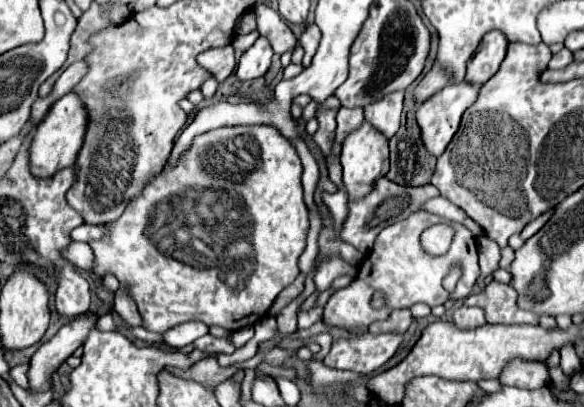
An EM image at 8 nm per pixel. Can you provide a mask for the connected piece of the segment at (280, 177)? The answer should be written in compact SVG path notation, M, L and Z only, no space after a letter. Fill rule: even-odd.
M224 126L196 136L192 148L182 154L182 160L178 160L174 168L164 168L162 174L144 188L144 194L134 198L114 224L108 224L108 236L90 242L90 246L96 256L94 272L98 276L112 272L130 288L146 330L164 333L182 322L204 322L206 326L240 330L246 324L256 324L262 312L266 316L276 296L296 280L300 274L298 258L306 248L308 228L308 208L302 198L302 162L296 148L274 126ZM236 136L244 138L244 150L228 150L228 140ZM216 144L224 146L222 154L218 154L218 162L226 172L216 172L210 166L210 158L216 156L212 146ZM188 194L198 194L200 208L198 216L194 216L194 220L188 218L184 226L194 230L196 224L196 228L202 230L198 226L202 222L204 230L200 232L202 238L190 232L188 238L182 240L176 236L178 214L168 210L168 206L174 204L174 198Z

